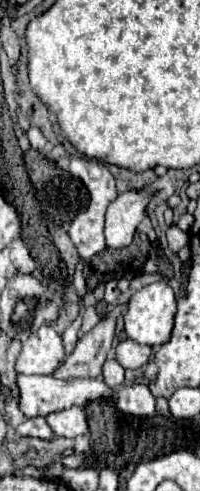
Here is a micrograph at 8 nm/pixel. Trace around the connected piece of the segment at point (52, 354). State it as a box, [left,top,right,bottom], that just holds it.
[16,326,66,374]

